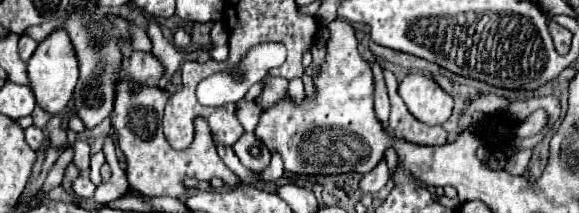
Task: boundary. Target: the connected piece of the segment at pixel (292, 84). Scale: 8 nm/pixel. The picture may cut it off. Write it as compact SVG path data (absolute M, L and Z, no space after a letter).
M294 78L289 81L288 95L296 103L302 103L305 97L305 92L304 92L304 84L301 78Z

